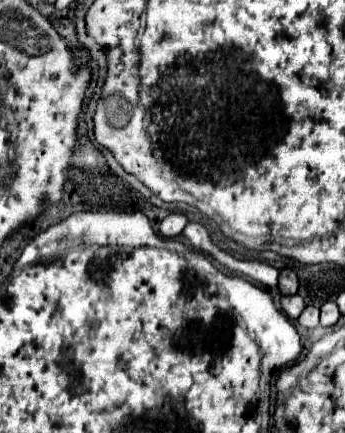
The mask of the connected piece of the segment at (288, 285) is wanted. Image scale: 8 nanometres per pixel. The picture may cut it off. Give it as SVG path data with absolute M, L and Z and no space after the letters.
M283 268L279 272L279 290L281 290L281 294L293 296L293 294L297 294L297 288L299 288L297 274L291 268Z

